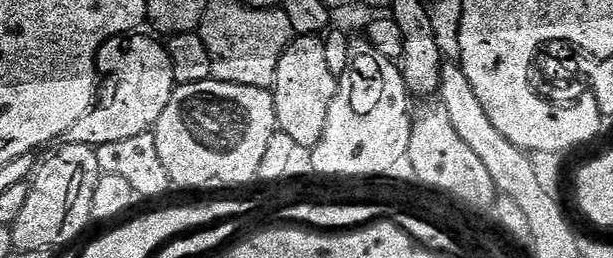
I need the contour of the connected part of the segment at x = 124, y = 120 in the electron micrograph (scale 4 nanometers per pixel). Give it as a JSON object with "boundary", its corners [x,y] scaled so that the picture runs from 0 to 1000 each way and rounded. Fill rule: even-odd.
{"boundary":[[[233,132],[206,151],[186,140],[160,202],[160,287],[165,326],[158,399],[124,488],[108,512],[106,554],[160,570],[196,550],[217,523],[243,512],[268,434],[287,337],[276,190]]]}

